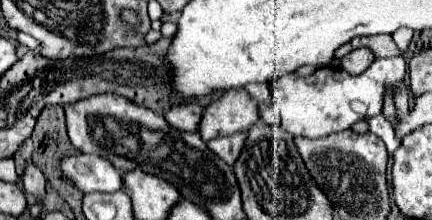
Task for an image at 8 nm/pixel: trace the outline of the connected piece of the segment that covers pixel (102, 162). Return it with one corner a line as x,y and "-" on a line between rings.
74,155
64,157
64,177
68,177
80,191
92,193
114,193
124,187
122,173
108,163
108,159
100,159
98,155

